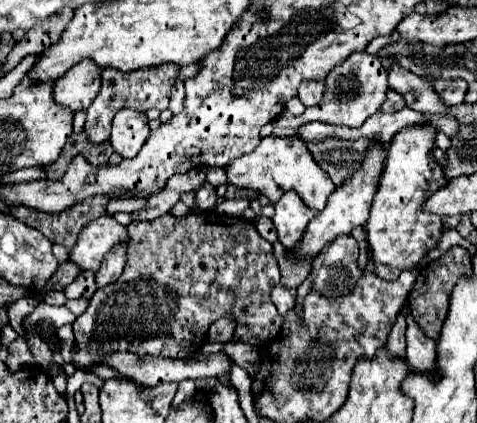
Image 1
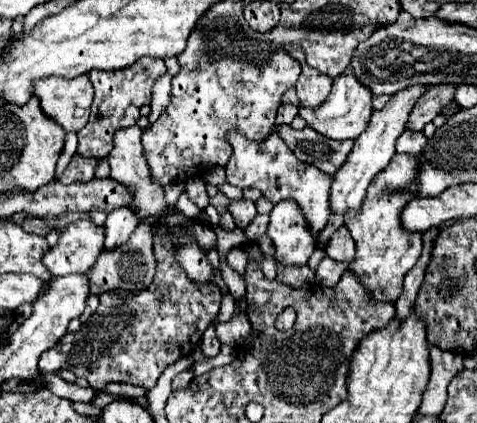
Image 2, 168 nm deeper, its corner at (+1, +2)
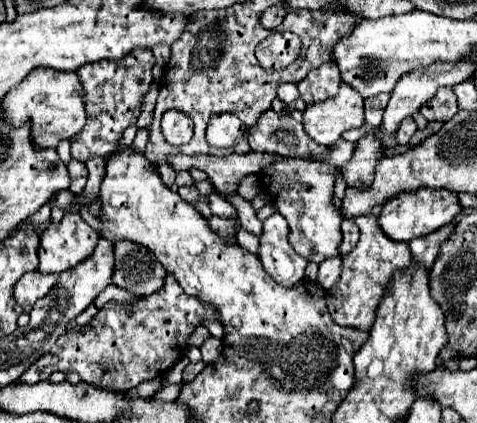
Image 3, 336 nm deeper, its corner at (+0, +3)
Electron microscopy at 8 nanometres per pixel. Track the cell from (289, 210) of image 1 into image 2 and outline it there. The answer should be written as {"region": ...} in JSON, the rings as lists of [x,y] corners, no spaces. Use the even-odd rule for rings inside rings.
{"region":[[[293,200],[273,206],[267,234],[275,246],[273,258],[283,266],[303,266],[315,250],[309,226]]]}

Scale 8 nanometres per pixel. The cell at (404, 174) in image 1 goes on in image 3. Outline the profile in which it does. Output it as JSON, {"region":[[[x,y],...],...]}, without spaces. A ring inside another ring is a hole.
{"region":[[[376,209],[370,215],[362,215],[362,217],[352,217],[352,221],[358,225],[360,229],[360,241],[358,245],[352,249],[352,253],[344,255],[342,261],[342,277],[340,281],[326,293],[326,301],[328,301],[328,309],[332,313],[332,319],[338,325],[348,325],[348,327],[358,327],[358,329],[370,329],[370,325],[376,319],[376,309],[382,301],[382,297],[388,291],[390,281],[394,279],[396,271],[404,271],[410,267],[412,257],[410,257],[410,249],[408,243],[402,241],[394,241],[390,239],[378,225],[378,213],[380,209]]]}

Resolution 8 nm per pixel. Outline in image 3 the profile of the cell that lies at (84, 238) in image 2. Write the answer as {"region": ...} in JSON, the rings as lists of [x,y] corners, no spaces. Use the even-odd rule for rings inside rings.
{"region":[[[76,213],[62,217],[58,225],[50,225],[40,235],[40,267],[42,273],[62,273],[86,261],[98,241],[98,233]]]}

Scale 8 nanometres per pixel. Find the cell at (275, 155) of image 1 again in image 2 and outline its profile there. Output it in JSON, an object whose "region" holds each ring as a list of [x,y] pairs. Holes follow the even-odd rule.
{"region":[[[231,130],[231,134],[227,134],[227,140],[233,146],[233,156],[229,164],[225,166],[227,182],[239,188],[259,188],[263,196],[269,198],[273,204],[281,200],[295,200],[307,220],[307,226],[313,238],[317,240],[319,232],[327,226],[329,216],[331,216],[329,188],[331,188],[333,176],[323,174],[315,166],[301,164],[275,132],[265,142],[251,142],[237,130]]]}

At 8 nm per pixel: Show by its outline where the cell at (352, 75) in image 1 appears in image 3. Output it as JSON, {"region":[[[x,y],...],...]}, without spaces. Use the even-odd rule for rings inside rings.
{"region":[[[342,83],[336,97],[306,107],[302,125],[316,143],[330,147],[344,131],[364,125],[364,97]]]}

